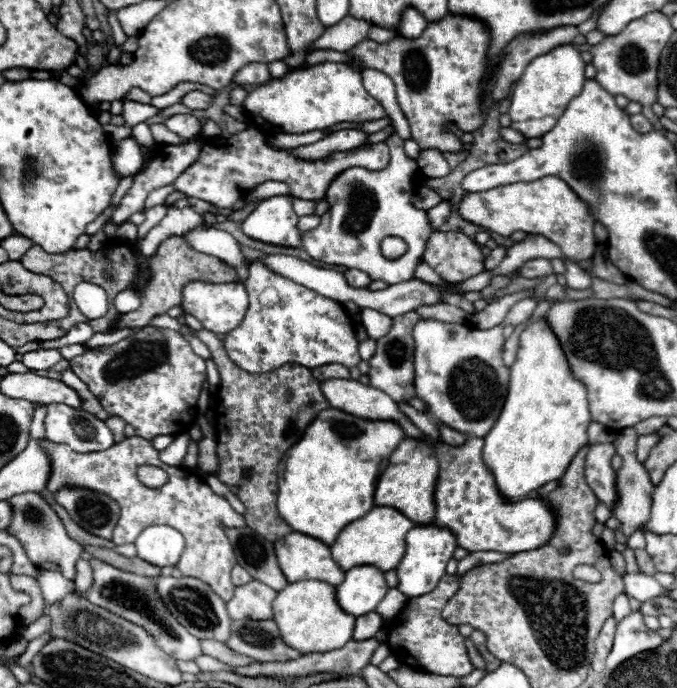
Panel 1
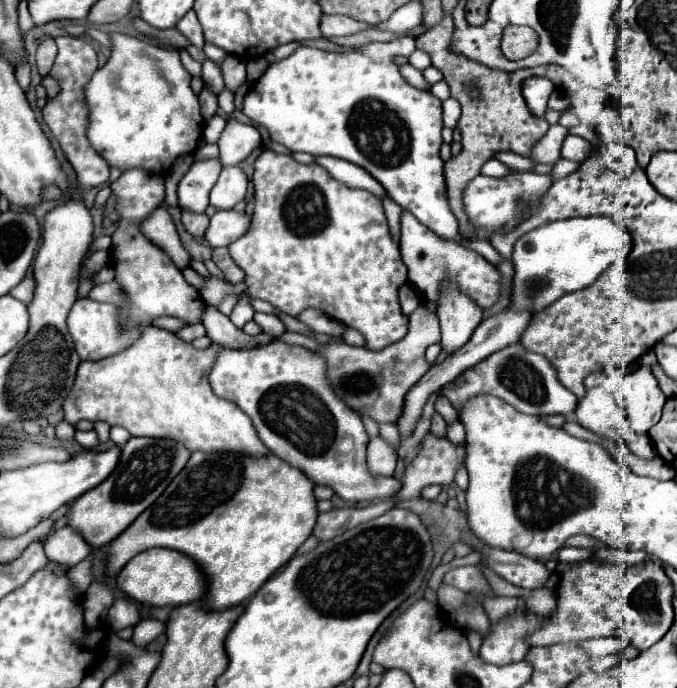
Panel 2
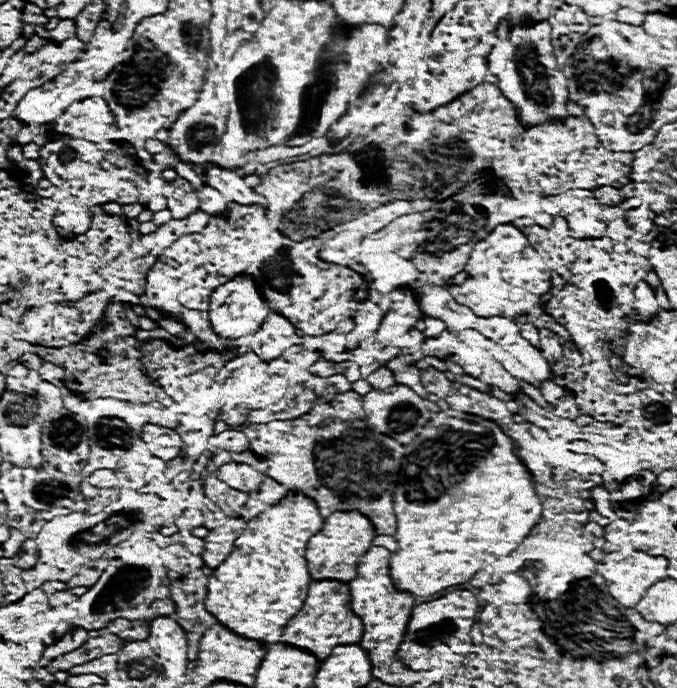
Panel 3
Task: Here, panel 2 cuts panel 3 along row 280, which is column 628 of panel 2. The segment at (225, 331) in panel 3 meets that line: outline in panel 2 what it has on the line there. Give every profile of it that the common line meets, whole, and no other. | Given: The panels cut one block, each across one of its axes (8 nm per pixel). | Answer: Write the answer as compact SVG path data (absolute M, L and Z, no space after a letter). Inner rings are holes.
M608 216L568 218L544 224L524 234L514 246L514 310L540 312L564 294L590 286L614 260L626 258L630 252L630 232Z

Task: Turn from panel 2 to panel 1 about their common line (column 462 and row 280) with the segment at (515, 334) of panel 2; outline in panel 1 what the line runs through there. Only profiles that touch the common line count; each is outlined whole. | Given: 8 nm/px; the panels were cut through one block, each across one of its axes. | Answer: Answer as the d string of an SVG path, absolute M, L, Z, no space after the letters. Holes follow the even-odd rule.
M346 270L346 272L344 272L344 278L346 278L346 282L348 282L352 288L366 288L366 286L372 282L370 276L364 274L364 272L360 272L360 270Z

